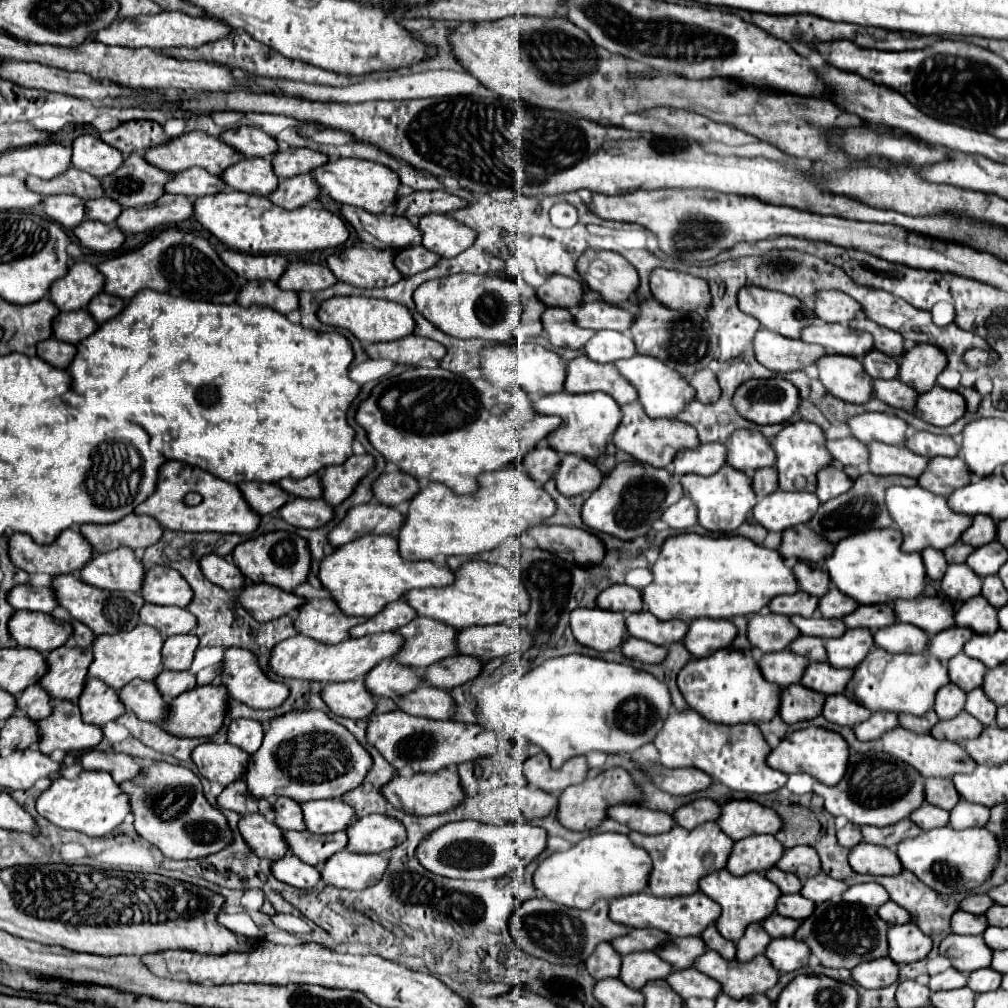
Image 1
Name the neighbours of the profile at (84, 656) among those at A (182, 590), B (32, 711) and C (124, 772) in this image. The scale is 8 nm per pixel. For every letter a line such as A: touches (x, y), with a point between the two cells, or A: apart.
A: apart
B: touches (46, 691)
C: apart

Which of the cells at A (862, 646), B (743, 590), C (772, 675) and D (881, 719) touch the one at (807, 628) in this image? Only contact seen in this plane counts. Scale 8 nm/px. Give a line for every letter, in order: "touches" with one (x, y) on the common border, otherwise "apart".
A: touches (837, 636)
B: apart
C: apart
D: apart

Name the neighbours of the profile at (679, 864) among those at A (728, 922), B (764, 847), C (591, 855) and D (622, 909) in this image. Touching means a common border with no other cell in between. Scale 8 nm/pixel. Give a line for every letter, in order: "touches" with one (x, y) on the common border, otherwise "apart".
A: touches (706, 875)
B: touches (729, 854)
C: touches (649, 857)
D: touches (671, 896)

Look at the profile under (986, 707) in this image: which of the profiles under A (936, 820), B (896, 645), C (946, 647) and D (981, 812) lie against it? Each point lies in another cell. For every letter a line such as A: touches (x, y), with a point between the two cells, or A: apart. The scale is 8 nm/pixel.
A: apart
B: apart
C: apart
D: apart

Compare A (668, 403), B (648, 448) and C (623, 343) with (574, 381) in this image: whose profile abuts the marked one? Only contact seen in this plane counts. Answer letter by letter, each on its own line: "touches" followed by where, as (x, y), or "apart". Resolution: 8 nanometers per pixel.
A: touches (627, 379)
B: touches (628, 403)
C: touches (596, 361)

